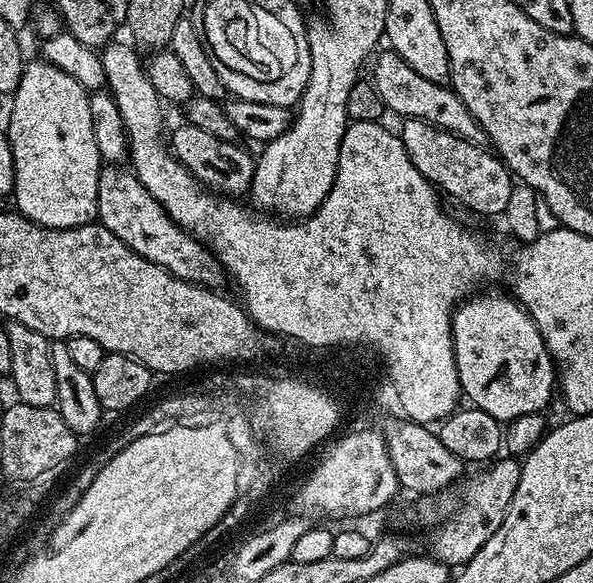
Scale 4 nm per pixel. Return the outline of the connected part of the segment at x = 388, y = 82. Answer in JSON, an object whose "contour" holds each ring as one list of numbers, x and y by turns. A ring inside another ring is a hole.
{"contour":[[384,53,376,55,377,78,374,77,372,83,379,96,383,96,383,104,390,115,398,114,398,119,401,120,423,118,432,126,443,128,468,142,481,144,486,141,485,129,478,124,475,116,471,116,467,104,463,104,452,85,427,80,424,76,419,76,419,72,415,72,415,68,411,68,411,64,407,64,407,60,403,60,398,54]]}

